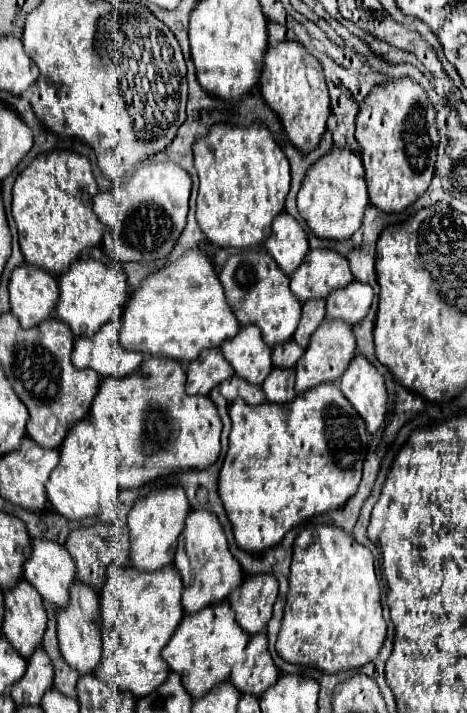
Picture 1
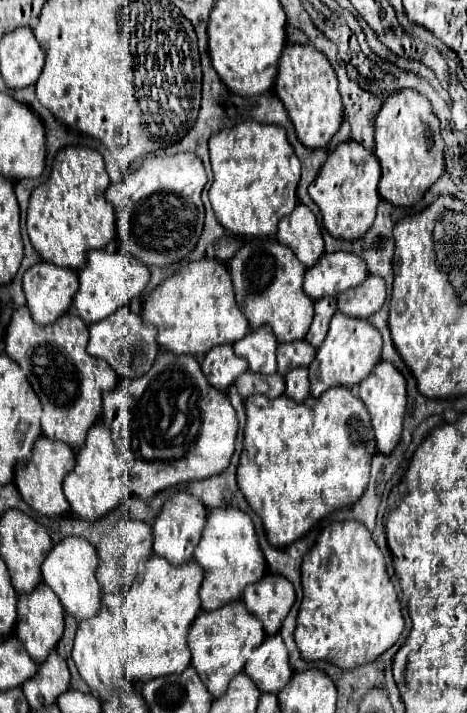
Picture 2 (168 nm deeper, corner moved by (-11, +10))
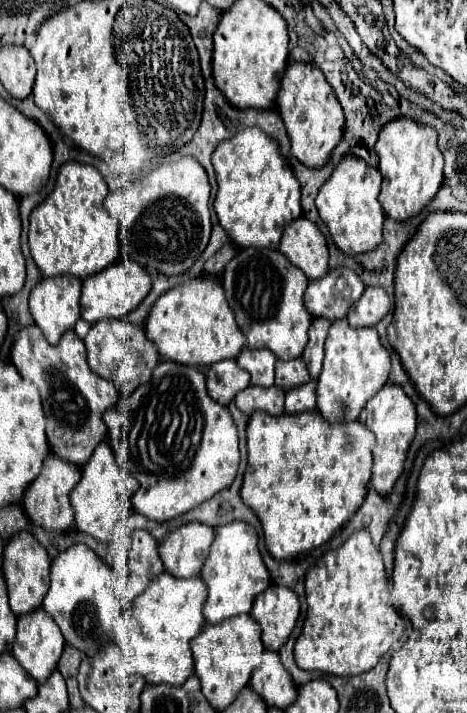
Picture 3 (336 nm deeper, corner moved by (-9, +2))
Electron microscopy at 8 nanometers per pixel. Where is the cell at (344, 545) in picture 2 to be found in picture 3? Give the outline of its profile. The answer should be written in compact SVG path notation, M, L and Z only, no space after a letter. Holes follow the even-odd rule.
M365 529L353 533L339 549L327 553L321 563L309 569L305 579L307 589L307 617L303 623L303 629L295 643L295 663L301 669L307 671L325 671L339 677L351 677L359 675L363 671L369 671L377 661L391 649L393 643L397 643L405 631L405 623L391 605L389 599L389 579L385 573L385 565L381 559L379 549L371 543L369 533Z

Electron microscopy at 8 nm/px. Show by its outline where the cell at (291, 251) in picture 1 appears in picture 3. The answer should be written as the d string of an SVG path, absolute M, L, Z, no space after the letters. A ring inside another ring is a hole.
M299 217L289 223L283 231L279 251L293 261L309 279L323 277L329 271L329 251L327 241L321 229L305 219Z

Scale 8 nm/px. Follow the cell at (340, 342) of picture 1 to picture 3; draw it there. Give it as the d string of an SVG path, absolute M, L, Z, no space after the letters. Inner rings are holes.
M345 319L331 323L325 341L323 371L317 379L317 409L327 421L357 421L365 409L365 401L387 383L391 357L379 339L375 327L353 329Z

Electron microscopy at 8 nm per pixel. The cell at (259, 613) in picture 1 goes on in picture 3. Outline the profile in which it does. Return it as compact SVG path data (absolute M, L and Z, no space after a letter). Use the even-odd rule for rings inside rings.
M271 585L265 593L257 595L251 617L263 627L261 639L265 647L279 651L297 623L299 599L289 587Z

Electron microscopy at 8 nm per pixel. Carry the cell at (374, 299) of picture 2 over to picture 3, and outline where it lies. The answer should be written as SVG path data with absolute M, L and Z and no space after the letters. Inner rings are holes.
M367 287L363 297L353 305L347 315L349 325L353 327L373 327L391 311L391 299L381 287Z

